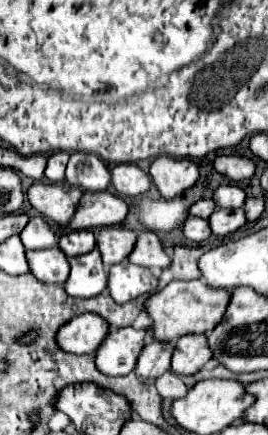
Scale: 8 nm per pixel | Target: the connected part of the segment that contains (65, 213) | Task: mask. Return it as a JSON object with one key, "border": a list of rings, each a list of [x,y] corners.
{"border":[[[39,181],[33,183],[27,191],[29,203],[47,219],[67,225],[73,217],[73,211],[77,211],[77,203],[81,201],[81,189],[71,187],[69,183],[47,183]]]}

